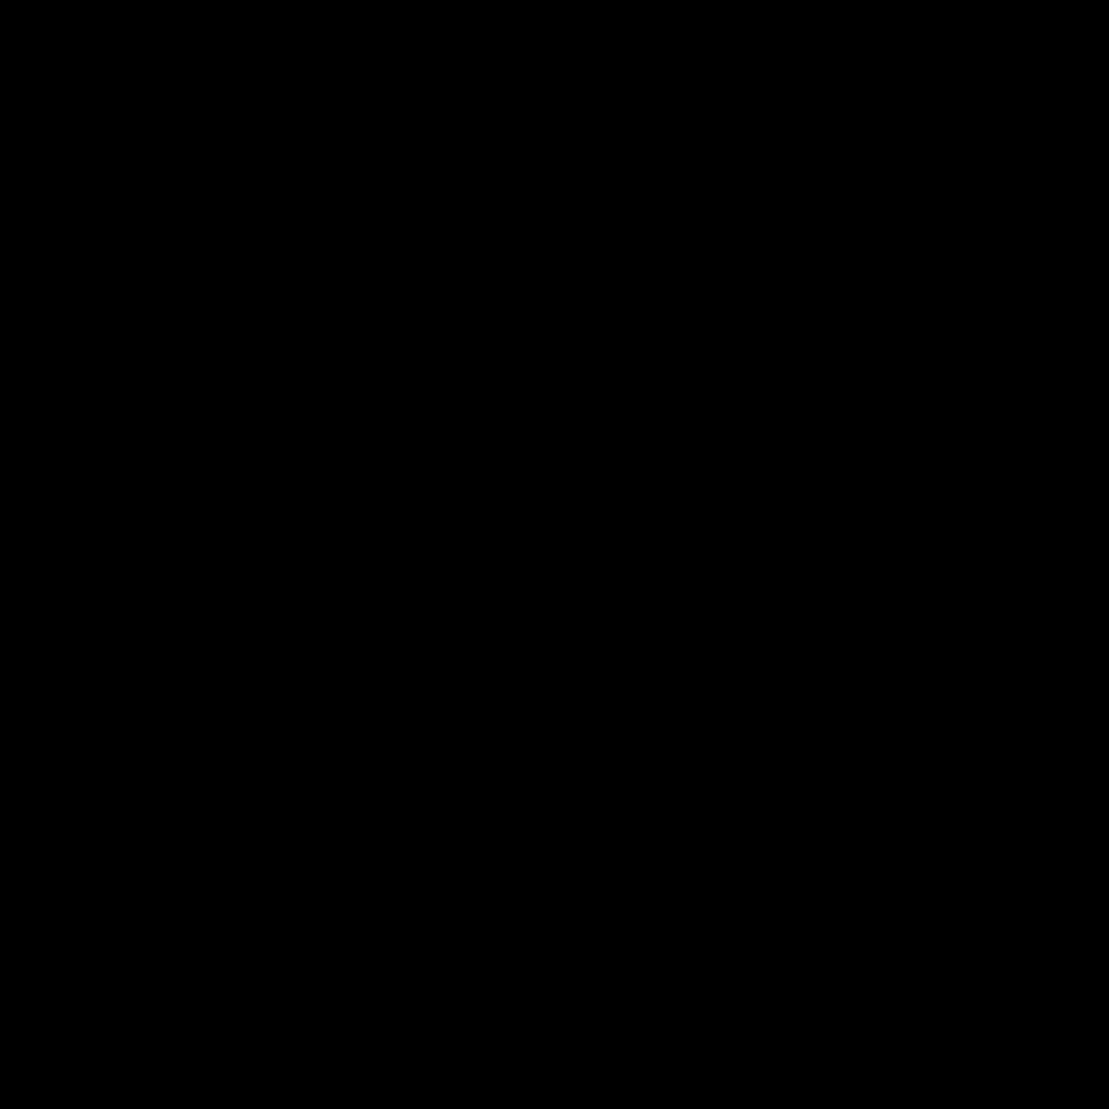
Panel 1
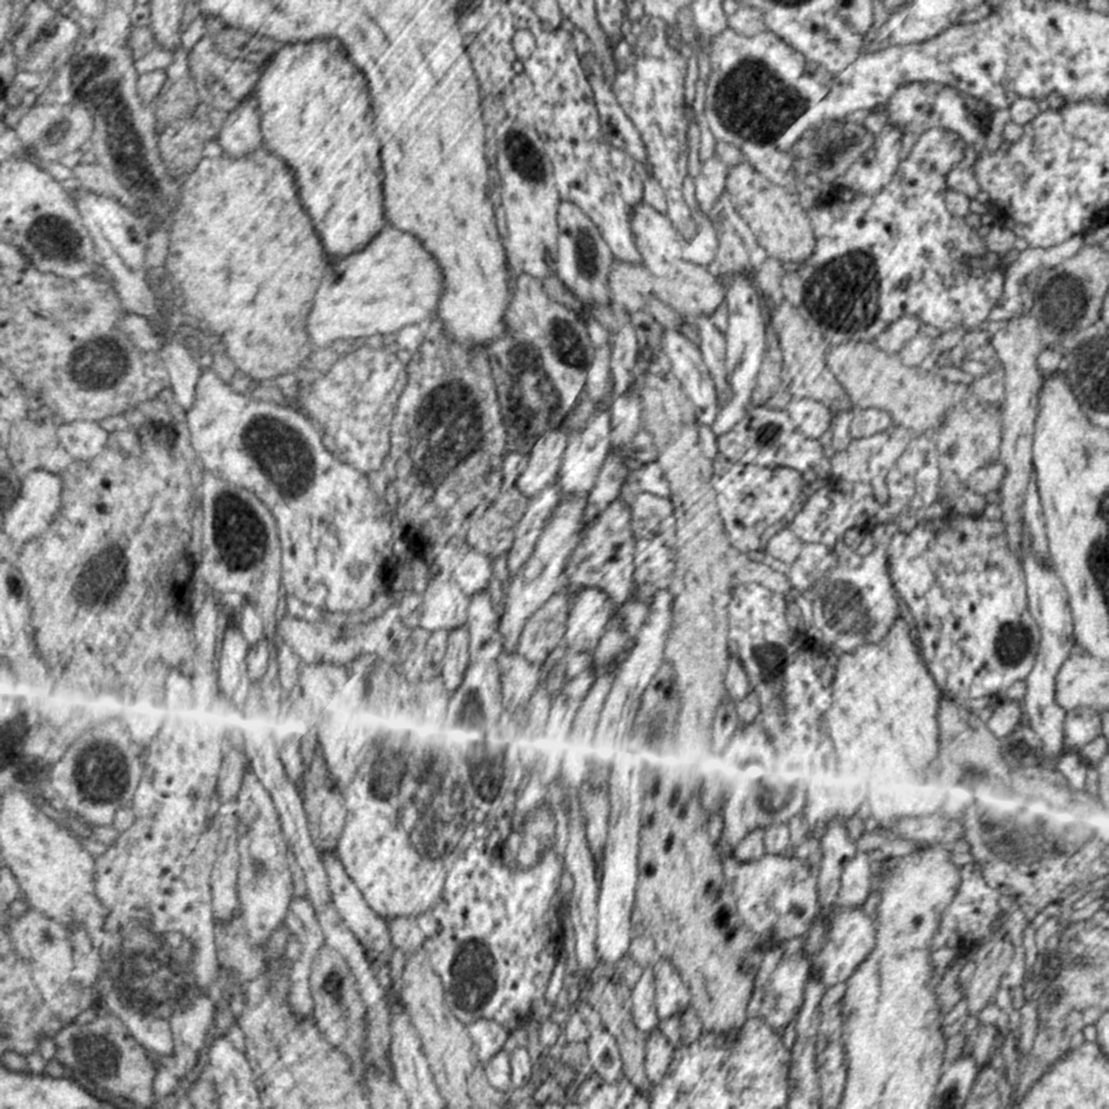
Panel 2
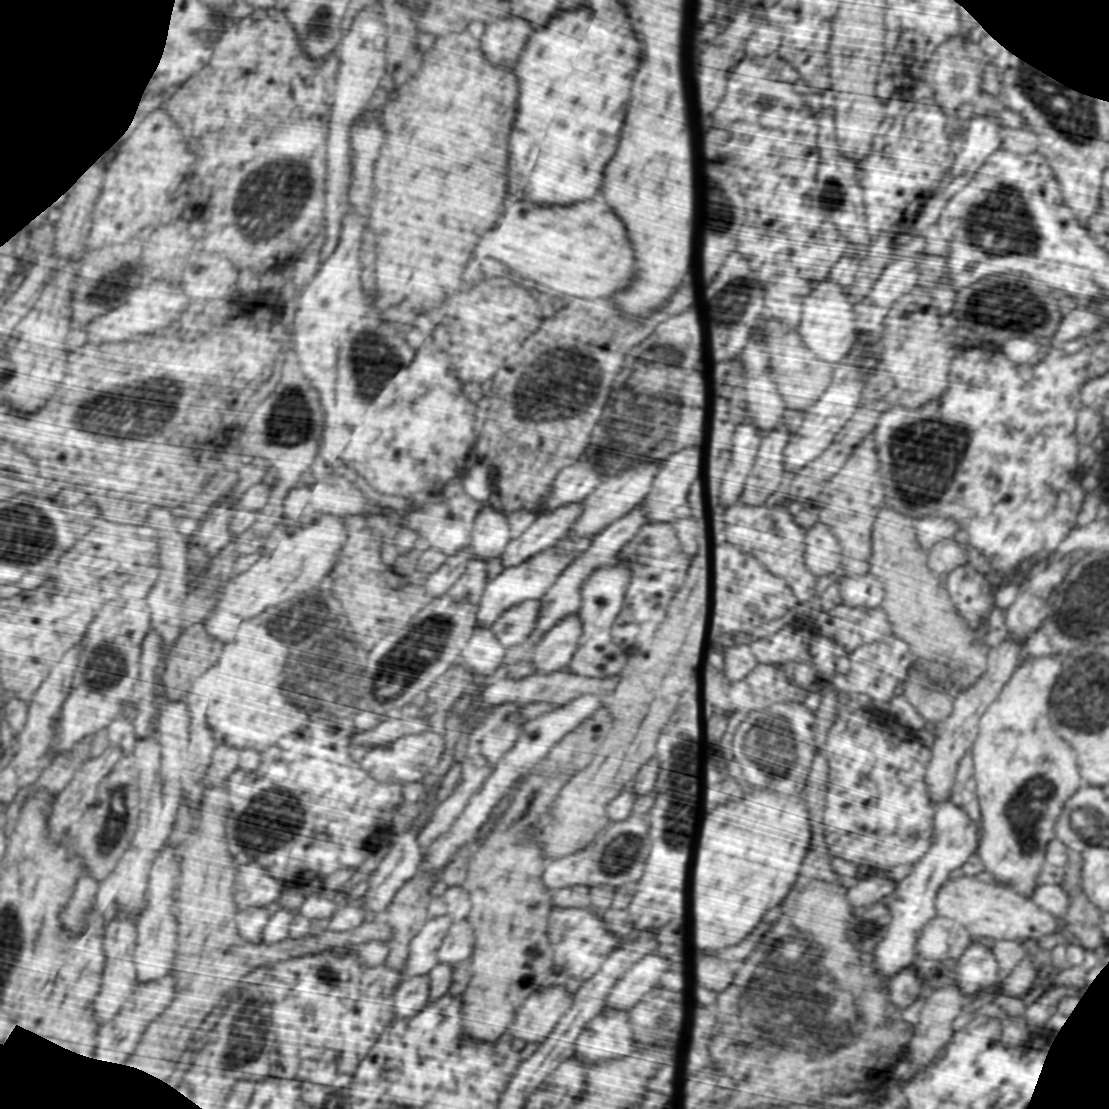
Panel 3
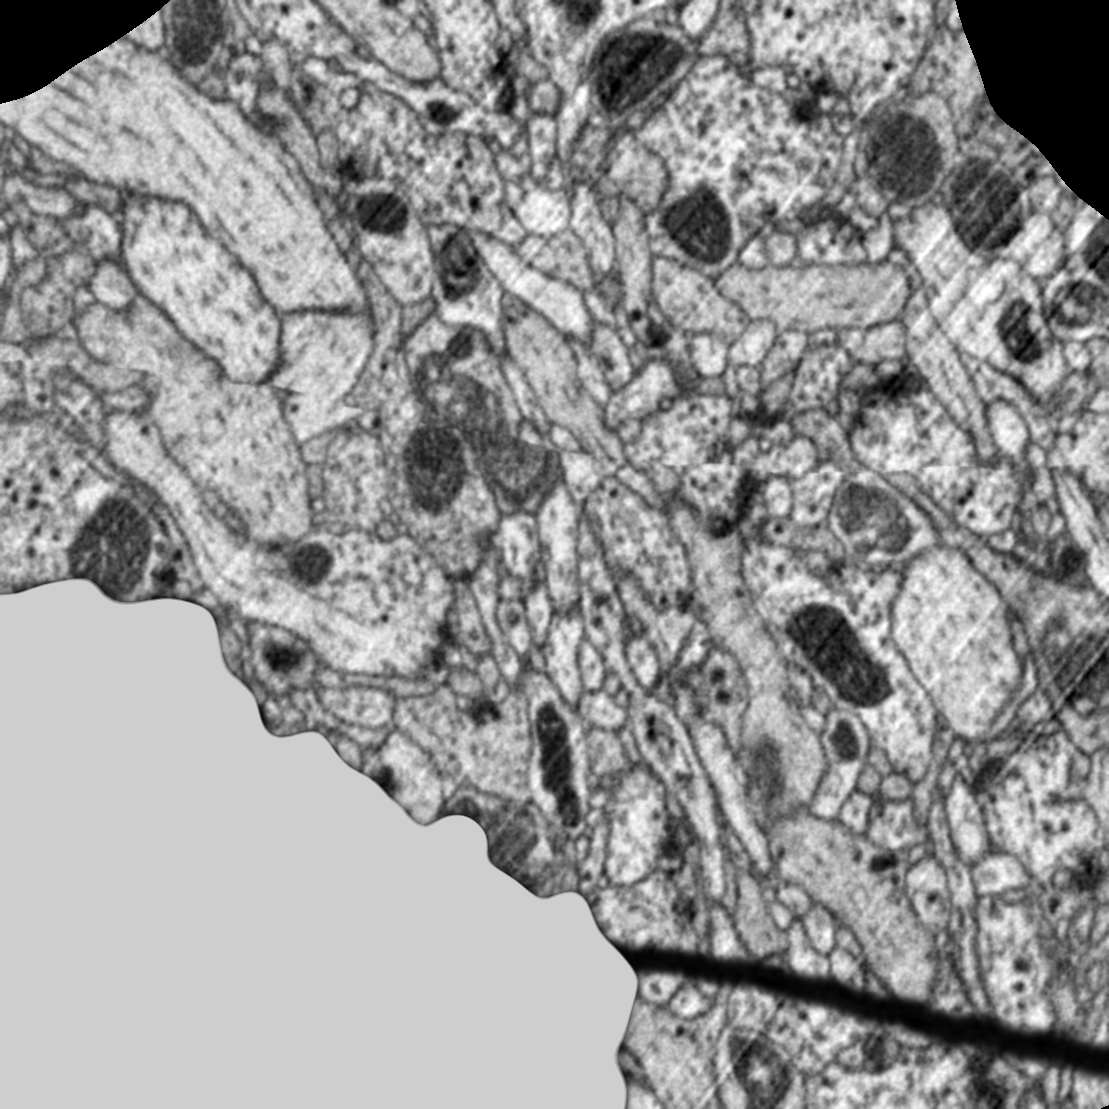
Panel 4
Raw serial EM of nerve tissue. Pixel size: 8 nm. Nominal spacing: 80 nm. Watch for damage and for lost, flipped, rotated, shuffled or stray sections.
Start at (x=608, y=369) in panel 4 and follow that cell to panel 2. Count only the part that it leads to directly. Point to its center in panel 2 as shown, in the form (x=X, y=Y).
(x=712, y=347)

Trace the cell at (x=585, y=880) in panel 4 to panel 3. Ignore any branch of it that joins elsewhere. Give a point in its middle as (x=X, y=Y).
(x=388, y=732)

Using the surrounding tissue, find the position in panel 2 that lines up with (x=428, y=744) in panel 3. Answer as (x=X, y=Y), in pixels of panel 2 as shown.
(x=550, y=807)

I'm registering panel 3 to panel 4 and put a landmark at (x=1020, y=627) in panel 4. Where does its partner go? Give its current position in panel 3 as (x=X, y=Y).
(x=781, y=923)

